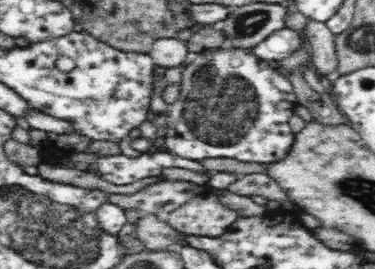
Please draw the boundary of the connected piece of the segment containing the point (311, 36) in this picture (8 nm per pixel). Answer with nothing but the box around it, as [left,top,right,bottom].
[304,20,337,79]

